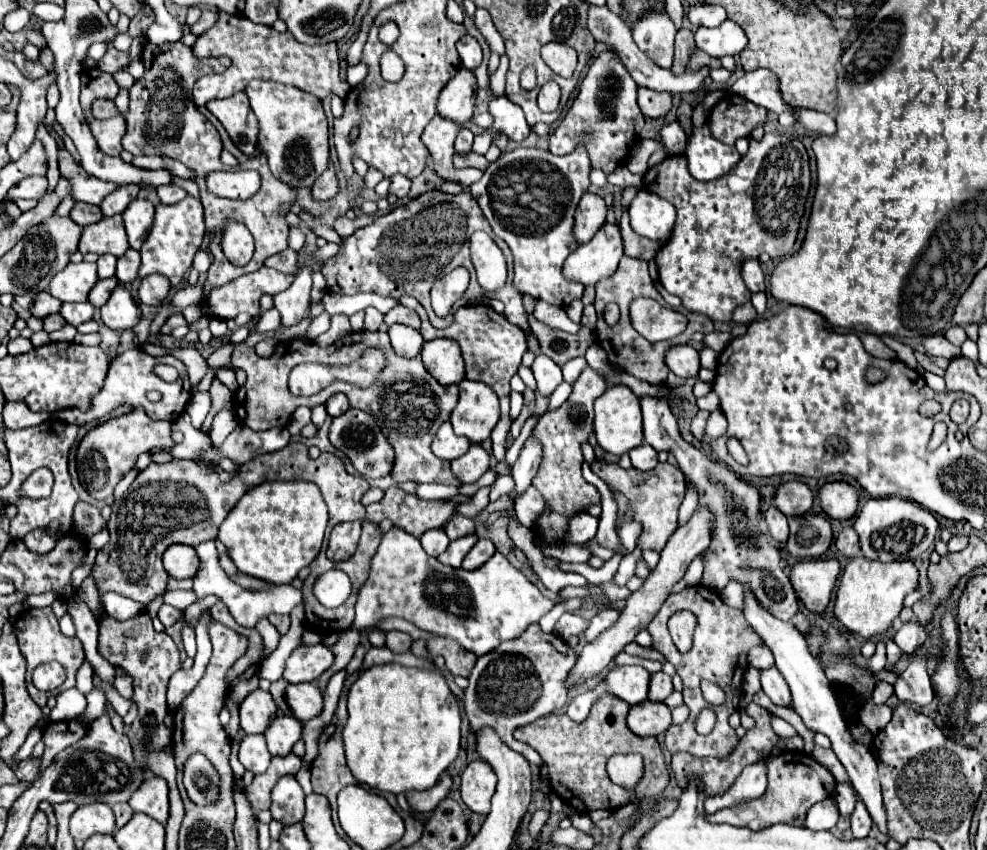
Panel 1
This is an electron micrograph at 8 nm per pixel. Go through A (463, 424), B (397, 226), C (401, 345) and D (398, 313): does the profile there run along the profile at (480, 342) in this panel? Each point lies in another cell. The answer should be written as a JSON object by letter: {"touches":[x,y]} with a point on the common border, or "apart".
{"A":{"touches":[497,397]},"B":{"touches":[417,301]},"C":{"touches":[421,334]},"D":{"touches":[415,311]}}

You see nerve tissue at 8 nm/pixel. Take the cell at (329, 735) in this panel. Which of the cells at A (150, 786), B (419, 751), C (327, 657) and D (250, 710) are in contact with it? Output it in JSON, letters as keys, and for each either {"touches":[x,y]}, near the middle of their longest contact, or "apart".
{"A":"apart","B":{"touches":[343,741]},"C":"apart","D":"apart"}

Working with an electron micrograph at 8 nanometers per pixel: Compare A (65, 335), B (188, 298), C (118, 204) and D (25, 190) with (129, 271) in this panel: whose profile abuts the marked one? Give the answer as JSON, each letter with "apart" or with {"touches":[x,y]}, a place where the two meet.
{"A":"apart","B":"apart","C":"apart","D":"apart"}

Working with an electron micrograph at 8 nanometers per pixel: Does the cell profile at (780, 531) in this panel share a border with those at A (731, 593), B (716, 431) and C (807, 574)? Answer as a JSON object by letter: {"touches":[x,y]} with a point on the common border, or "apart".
{"A":"apart","B":"apart","C":"apart"}

